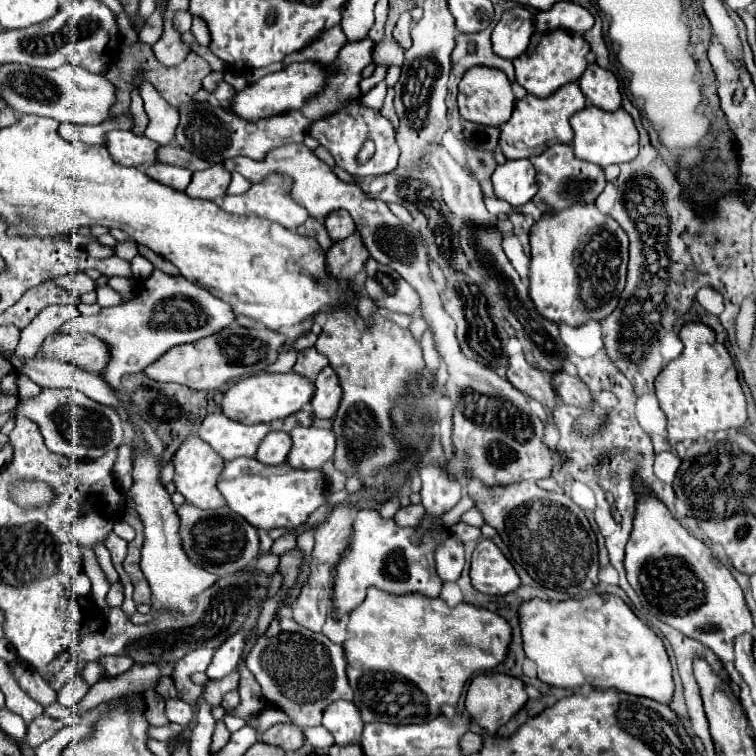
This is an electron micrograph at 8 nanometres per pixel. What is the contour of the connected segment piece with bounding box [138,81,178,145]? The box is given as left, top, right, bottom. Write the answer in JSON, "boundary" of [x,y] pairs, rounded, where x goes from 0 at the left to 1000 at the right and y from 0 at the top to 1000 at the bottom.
{"boundary":[[[188,107],[183,118],[185,118],[185,128],[190,131],[193,152],[198,157],[190,179],[206,187],[209,192],[230,189],[233,165],[235,165],[235,144],[222,139],[196,107]]]}

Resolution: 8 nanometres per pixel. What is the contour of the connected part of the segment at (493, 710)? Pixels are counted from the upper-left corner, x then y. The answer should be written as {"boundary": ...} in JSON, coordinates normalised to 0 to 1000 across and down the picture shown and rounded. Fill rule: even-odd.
{"boundary":[[[635,890],[624,898],[616,917],[616,938],[622,948],[646,970],[656,970],[667,956],[672,956],[683,940],[698,927],[693,903],[685,896],[669,890]]]}

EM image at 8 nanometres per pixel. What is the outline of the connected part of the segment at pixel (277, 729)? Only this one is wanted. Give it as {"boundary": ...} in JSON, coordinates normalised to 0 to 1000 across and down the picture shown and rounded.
{"boundary":[[[368,956],[368,959],[360,959],[347,972],[347,978],[352,983],[357,983],[357,985],[370,985],[381,996],[389,996],[392,991],[397,991],[402,985],[402,970],[389,956]]]}

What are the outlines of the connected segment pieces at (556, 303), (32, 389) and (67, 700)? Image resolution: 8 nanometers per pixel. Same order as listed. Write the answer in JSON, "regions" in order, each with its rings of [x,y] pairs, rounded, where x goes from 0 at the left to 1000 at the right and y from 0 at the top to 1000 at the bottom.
{"regions":[[[[762,269],[738,282],[720,282],[701,306],[701,393],[709,411],[735,430],[770,433],[778,425],[799,425],[817,403],[828,377],[831,351],[831,313],[820,298],[796,284],[783,269]]],[[[26,496],[26,530],[34,530],[37,525],[45,525],[45,522],[53,520],[53,517],[56,517],[53,509],[48,509],[48,507],[42,507],[37,499]]],[[[106,893],[95,896],[87,901],[85,911],[77,917],[77,930],[87,933],[87,935],[98,935],[114,917],[116,917],[116,903],[111,898],[106,898]]]]}

